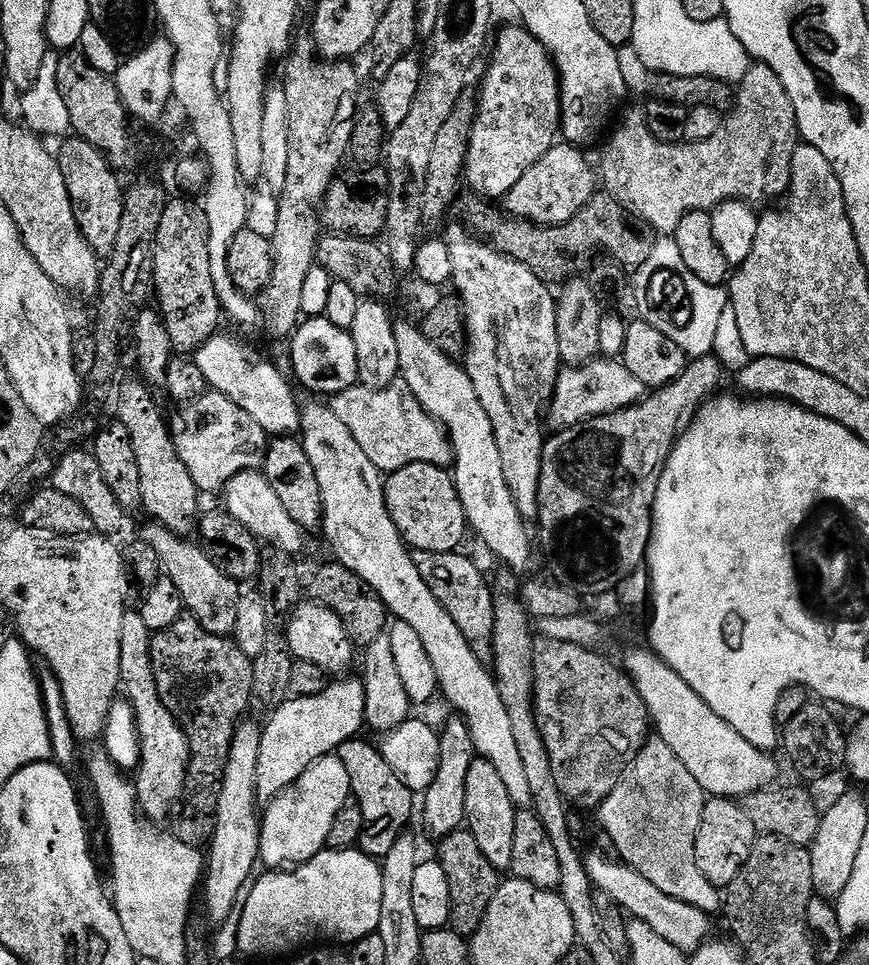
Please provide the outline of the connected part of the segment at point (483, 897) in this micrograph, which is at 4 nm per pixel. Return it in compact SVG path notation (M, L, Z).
M466 830L450 834L439 841L438 848L440 865L442 870L446 870L446 882L450 882L451 927L455 928L458 935L470 938L484 921L486 910L502 883L501 873L494 866L490 866L490 862L486 862L486 854L482 854L482 850L478 850L478 842L474 842L474 834Z

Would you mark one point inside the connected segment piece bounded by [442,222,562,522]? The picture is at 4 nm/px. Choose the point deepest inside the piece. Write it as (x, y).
(512, 356)

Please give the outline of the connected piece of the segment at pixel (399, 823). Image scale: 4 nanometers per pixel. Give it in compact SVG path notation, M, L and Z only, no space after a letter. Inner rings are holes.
M364 738L347 740L342 742L342 746L334 754L340 759L342 766L346 766L346 774L350 774L354 802L362 810L359 851L373 858L383 858L390 853L394 842L409 827L408 819L412 816L414 793L405 786L402 778L398 778L398 774L394 774L394 770L390 770L390 762L382 758L375 743L367 744Z

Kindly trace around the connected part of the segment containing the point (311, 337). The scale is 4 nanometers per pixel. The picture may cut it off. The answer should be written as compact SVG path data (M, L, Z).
M308 318L297 327L290 337L292 343L292 368L304 388L317 392L317 397L331 398L342 390L357 387L358 350L354 350L354 338L350 334L332 334L324 336L326 324L320 318Z

